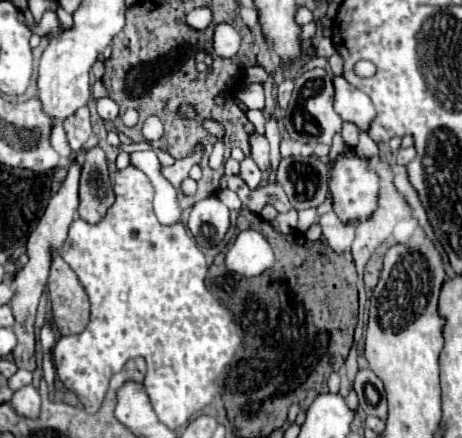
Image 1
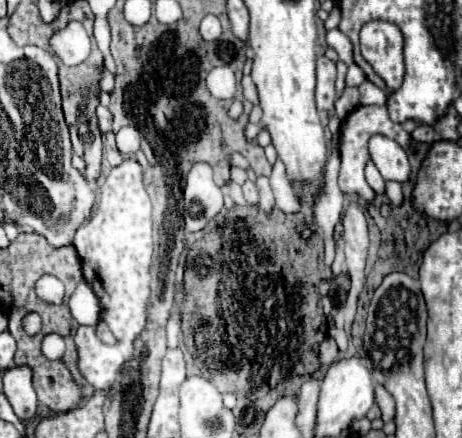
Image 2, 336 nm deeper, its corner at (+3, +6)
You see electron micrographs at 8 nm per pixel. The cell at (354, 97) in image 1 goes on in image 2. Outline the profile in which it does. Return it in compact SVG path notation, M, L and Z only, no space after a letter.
M377 134L369 140L369 152L371 160L375 162L385 180L395 180L403 184L411 178L409 156L395 140Z

